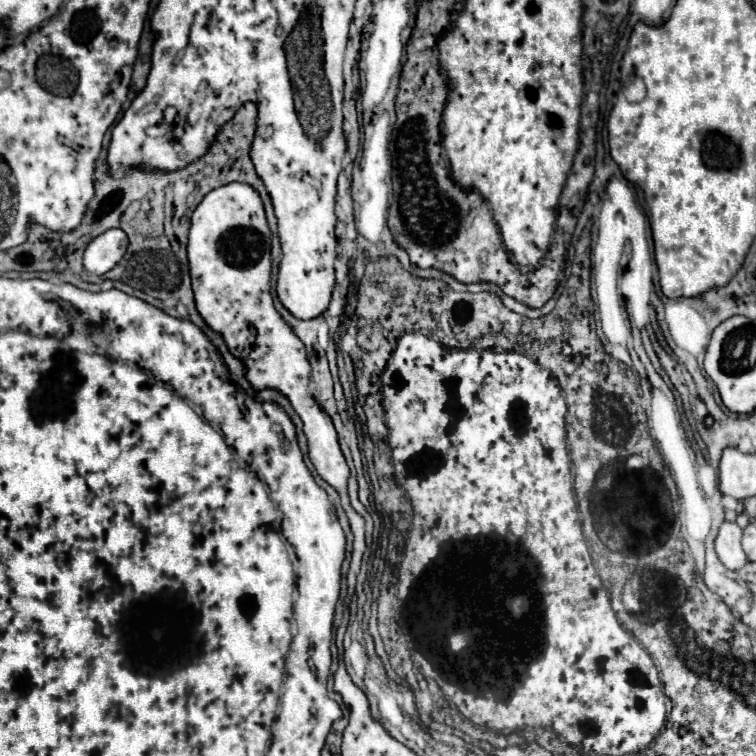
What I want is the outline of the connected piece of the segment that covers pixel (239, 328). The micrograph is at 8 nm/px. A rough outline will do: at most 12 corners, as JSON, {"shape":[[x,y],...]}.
{"shape":[[248,184],[204,196],[188,236],[204,322],[246,378],[288,396],[354,532],[348,464],[310,392],[304,344],[270,296],[270,230]]}

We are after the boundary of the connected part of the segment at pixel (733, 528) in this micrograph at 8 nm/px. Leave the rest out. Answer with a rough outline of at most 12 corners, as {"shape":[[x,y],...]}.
{"shape":[[724,522],[716,538],[716,554],[730,570],[748,562],[740,546],[742,530]]}

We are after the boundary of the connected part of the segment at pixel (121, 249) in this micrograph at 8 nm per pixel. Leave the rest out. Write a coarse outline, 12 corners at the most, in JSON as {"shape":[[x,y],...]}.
{"shape":[[106,230],[88,244],[84,268],[102,276],[122,260],[128,238]]}

